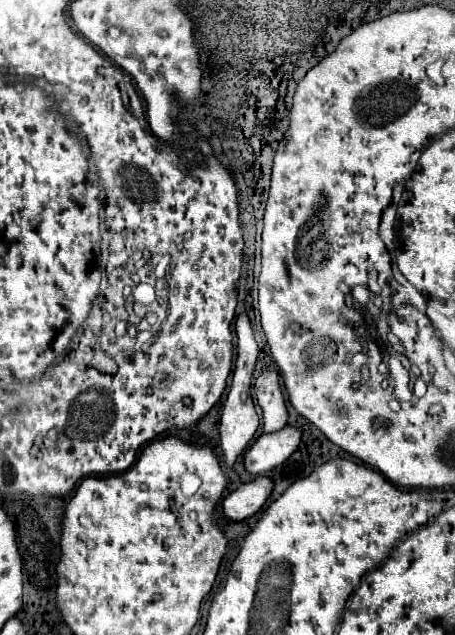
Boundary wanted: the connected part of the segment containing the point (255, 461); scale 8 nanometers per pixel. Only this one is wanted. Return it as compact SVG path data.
M285 425L275 433L263 433L245 453L245 469L253 475L263 475L279 467L291 453L301 445L301 429L295 425Z

